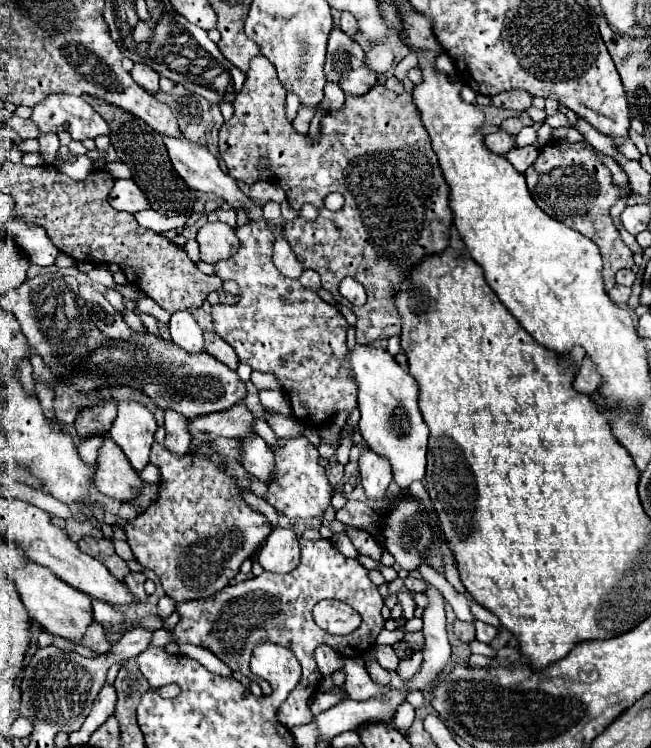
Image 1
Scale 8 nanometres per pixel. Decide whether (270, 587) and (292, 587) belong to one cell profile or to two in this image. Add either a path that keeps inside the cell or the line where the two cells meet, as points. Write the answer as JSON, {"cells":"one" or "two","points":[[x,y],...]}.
{"cells":"one","points":[[284,592]]}

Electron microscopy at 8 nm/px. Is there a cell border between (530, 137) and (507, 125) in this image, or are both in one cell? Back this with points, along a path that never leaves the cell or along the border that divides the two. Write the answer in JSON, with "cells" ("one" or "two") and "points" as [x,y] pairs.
{"cells":"two","points":[[514,136],[517,135],[525,126],[532,125]]}

